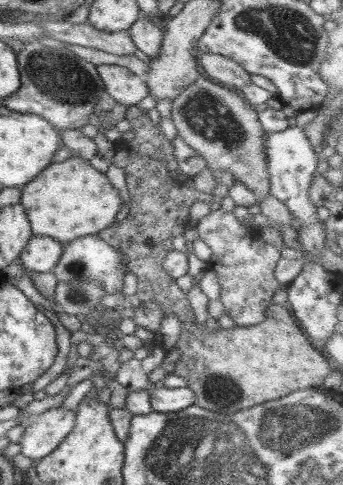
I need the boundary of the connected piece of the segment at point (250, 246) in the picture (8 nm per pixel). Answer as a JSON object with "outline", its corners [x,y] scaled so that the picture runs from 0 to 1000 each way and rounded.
{"outline":[[[633,427],[569,466],[580,493],[618,515],[601,540],[609,557],[630,563],[644,588],[644,610],[656,643],[688,672],[752,670],[773,660],[793,608],[822,592],[802,573],[799,553],[819,532],[819,522],[796,503],[776,501],[749,476],[706,464],[671,437],[647,437]]]}

